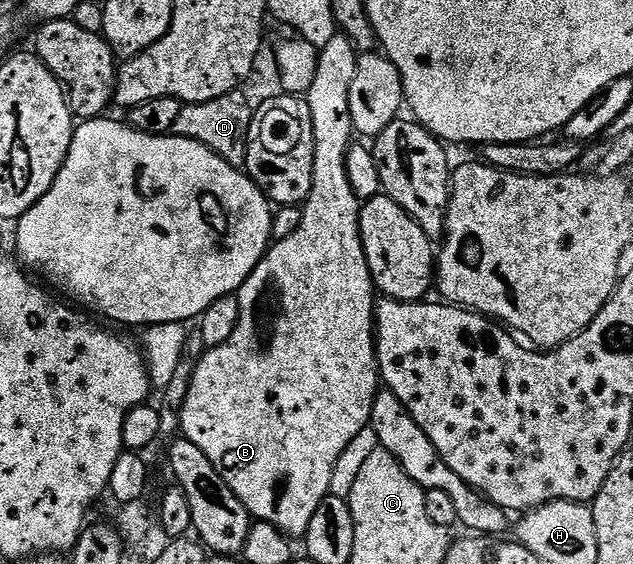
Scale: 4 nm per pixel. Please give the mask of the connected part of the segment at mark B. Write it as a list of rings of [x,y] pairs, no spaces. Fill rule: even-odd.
[[[338,36],[331,40],[331,44],[320,47],[315,68],[315,84],[311,84],[307,99],[311,108],[311,123],[314,125],[314,175],[311,179],[309,197],[303,203],[301,215],[303,224],[292,236],[282,242],[274,241],[265,251],[265,257],[251,272],[251,276],[241,285],[235,297],[239,300],[241,315],[235,332],[231,332],[231,340],[223,344],[206,349],[202,358],[196,359],[193,368],[193,379],[190,382],[190,391],[187,392],[186,402],[180,413],[180,433],[223,476],[227,488],[235,492],[235,496],[247,508],[247,512],[259,522],[266,522],[290,540],[304,539],[307,528],[311,524],[311,516],[315,516],[315,508],[323,504],[323,500],[330,497],[331,476],[335,471],[336,461],[343,455],[351,440],[359,432],[370,425],[372,405],[375,404],[379,391],[379,371],[377,369],[377,343],[375,341],[375,323],[373,321],[373,308],[375,305],[375,287],[373,277],[367,264],[365,249],[361,243],[361,219],[362,203],[355,196],[351,188],[351,180],[347,180],[347,156],[349,147],[354,145],[355,131],[351,112],[349,111],[349,97],[351,96],[351,80],[355,80],[355,68],[359,51],[350,38]]]

